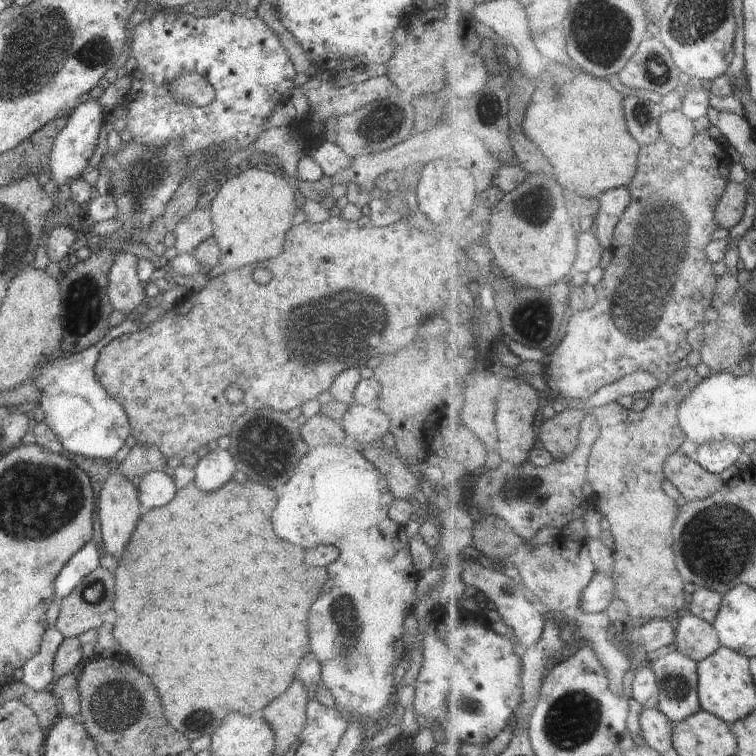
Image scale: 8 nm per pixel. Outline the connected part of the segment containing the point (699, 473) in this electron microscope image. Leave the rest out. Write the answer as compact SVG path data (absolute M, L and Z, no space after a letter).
M679 452L666 460L666 472L670 472L670 480L682 490L688 500L702 500L716 494L724 488L725 482L720 474L712 473L701 466L695 457L689 458Z

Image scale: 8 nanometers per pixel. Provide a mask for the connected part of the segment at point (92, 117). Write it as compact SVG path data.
M85 97L70 116L68 124L58 134L50 152L50 170L52 177L58 186L58 192L61 186L67 184L70 179L78 178L89 166L89 160L94 155L98 146L100 130L104 121L103 108L96 100L90 100Z

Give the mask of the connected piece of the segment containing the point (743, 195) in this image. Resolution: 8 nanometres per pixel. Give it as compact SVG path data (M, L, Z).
M729 182L729 188L717 207L718 224L722 229L732 230L744 218L748 206L749 190L746 183Z

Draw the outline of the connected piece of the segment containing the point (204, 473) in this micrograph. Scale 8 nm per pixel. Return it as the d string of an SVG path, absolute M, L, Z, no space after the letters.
M211 446L210 452L199 458L198 464L194 466L194 484L198 484L198 488L202 488L202 492L214 492L218 488L222 488L222 484L230 482L234 472L236 472L236 464L234 458L226 452L224 446Z

